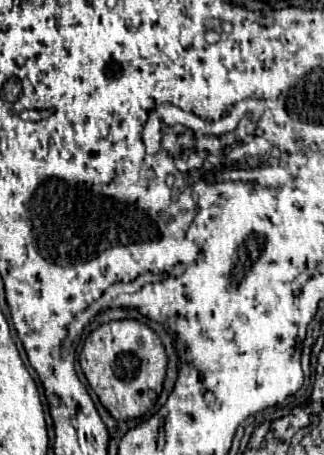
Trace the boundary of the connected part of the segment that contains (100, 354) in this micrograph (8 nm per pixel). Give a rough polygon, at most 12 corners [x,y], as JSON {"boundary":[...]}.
{"boundary":[[138,319],[94,329],[80,367],[126,421],[154,407],[168,355]]}

